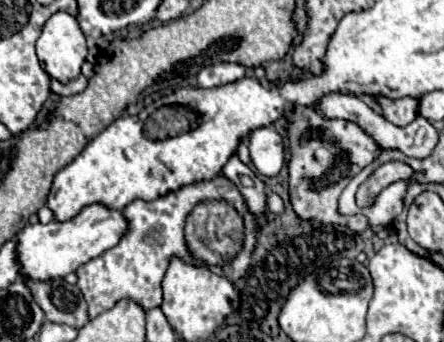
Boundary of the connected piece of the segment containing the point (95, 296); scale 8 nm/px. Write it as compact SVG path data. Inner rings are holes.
M223 174L215 176L213 180L197 182L193 186L181 186L179 190L173 190L165 196L159 196L157 200L145 202L145 200L133 200L123 208L123 216L127 220L127 232L121 236L119 244L105 250L97 258L91 258L83 266L75 270L77 274L77 286L81 288L87 304L89 304L89 318L99 316L101 312L111 310L119 300L129 298L137 302L143 310L157 308L163 300L161 292L161 280L165 276L165 270L171 262L171 258L181 258L185 264L193 264L195 260L189 256L189 250L185 248L183 240L183 228L185 228L185 216L189 214L189 208L201 200L229 200L237 212L241 212L245 220L245 246L237 254L237 258L225 266L225 268L215 268L215 272L231 282L237 282L245 272L249 270L253 250L257 246L259 238L259 226L257 226L257 216L249 210L247 202L243 200L241 192L237 186L227 180Z

